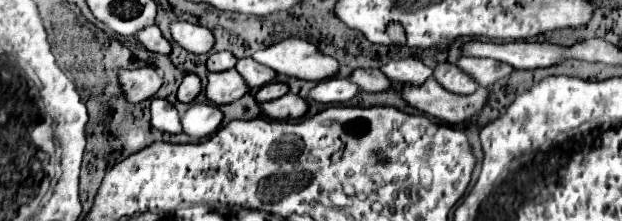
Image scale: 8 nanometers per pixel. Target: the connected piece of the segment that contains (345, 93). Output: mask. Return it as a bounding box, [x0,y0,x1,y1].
[310,79,360,105]

